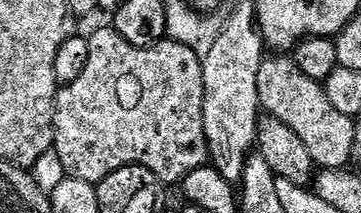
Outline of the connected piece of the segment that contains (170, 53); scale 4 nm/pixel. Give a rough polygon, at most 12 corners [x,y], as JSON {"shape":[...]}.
{"shape":[[90,33],[52,149],[97,185],[205,166],[202,57]]}

